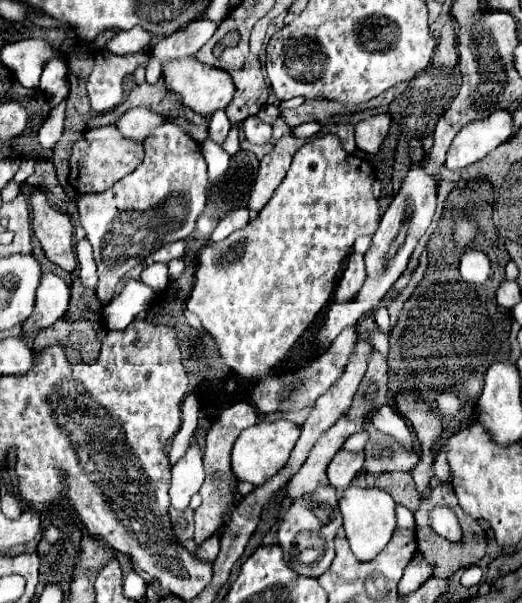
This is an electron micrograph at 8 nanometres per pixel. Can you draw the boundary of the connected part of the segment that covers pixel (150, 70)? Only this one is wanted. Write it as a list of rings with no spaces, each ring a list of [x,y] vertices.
[[[207,18],[201,22],[191,22],[191,26],[177,30],[169,36],[161,36],[153,48],[151,48],[151,58],[147,64],[147,82],[155,82],[157,76],[161,74],[161,64],[173,58],[185,58],[193,56],[217,30],[213,22]]]

